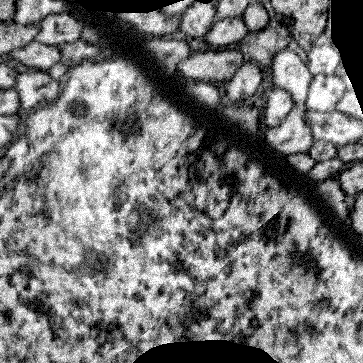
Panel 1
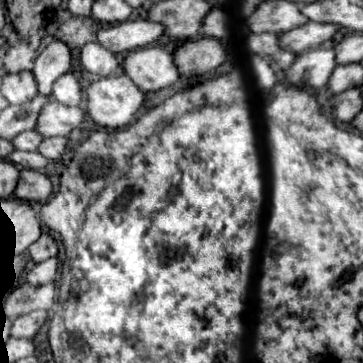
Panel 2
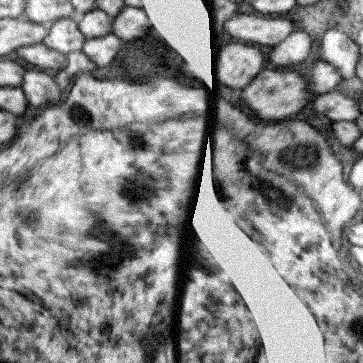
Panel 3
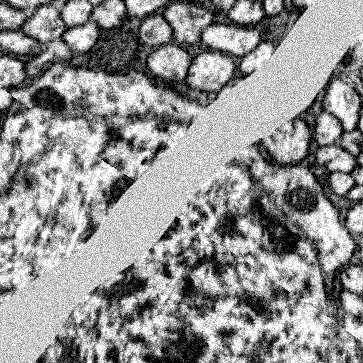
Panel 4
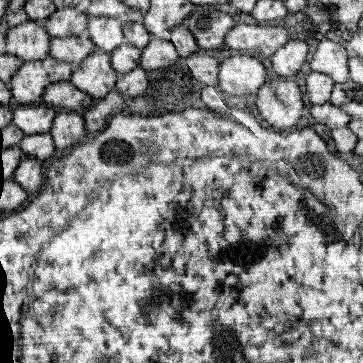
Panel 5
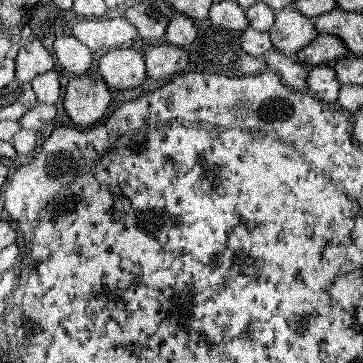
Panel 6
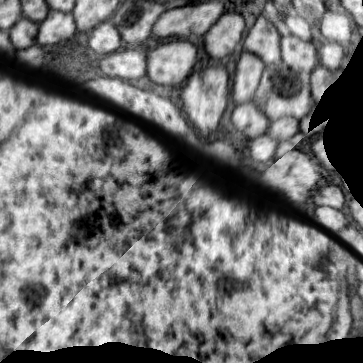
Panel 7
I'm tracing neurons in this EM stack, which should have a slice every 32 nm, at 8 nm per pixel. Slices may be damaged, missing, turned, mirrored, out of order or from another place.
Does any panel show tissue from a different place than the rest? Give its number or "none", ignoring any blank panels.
none

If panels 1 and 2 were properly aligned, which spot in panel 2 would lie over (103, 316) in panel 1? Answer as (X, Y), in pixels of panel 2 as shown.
(269, 298)

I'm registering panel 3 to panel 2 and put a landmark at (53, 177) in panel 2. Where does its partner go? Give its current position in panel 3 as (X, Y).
(348, 163)

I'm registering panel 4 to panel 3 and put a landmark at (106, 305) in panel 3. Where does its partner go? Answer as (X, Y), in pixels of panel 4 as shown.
(114, 330)

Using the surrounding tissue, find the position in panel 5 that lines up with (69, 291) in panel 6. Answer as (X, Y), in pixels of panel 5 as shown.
(335, 317)

